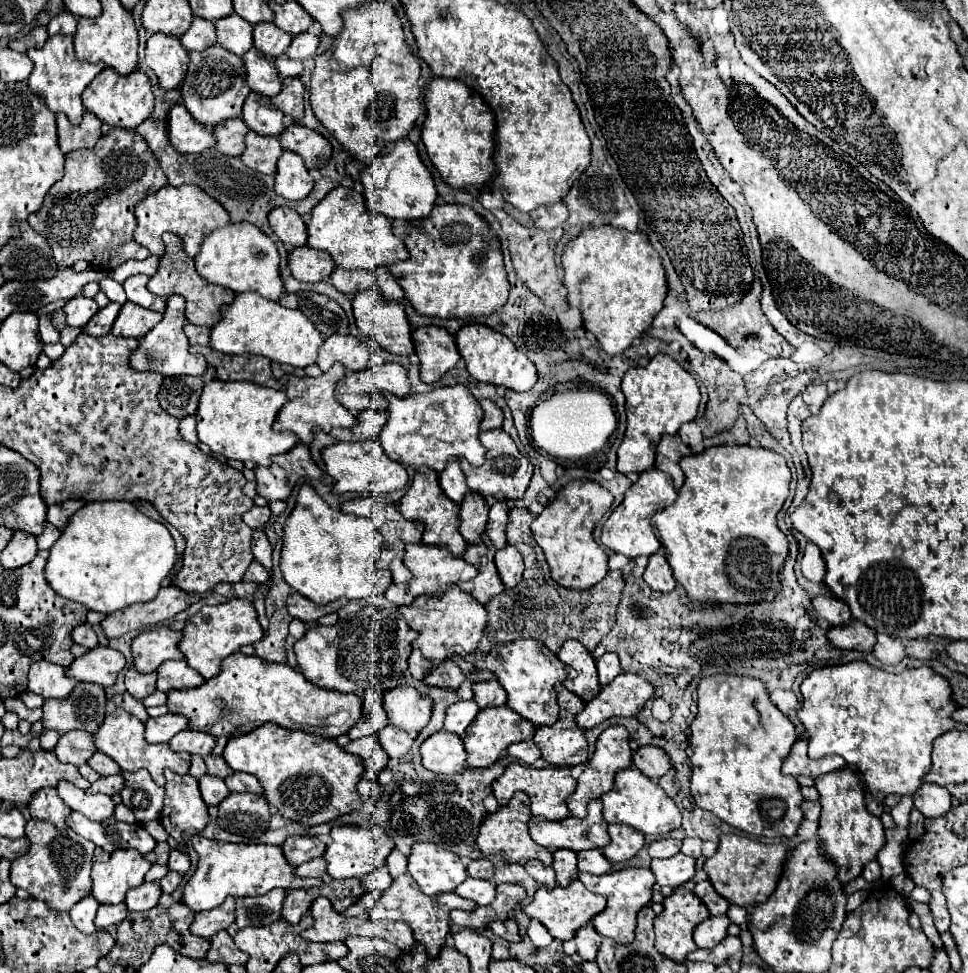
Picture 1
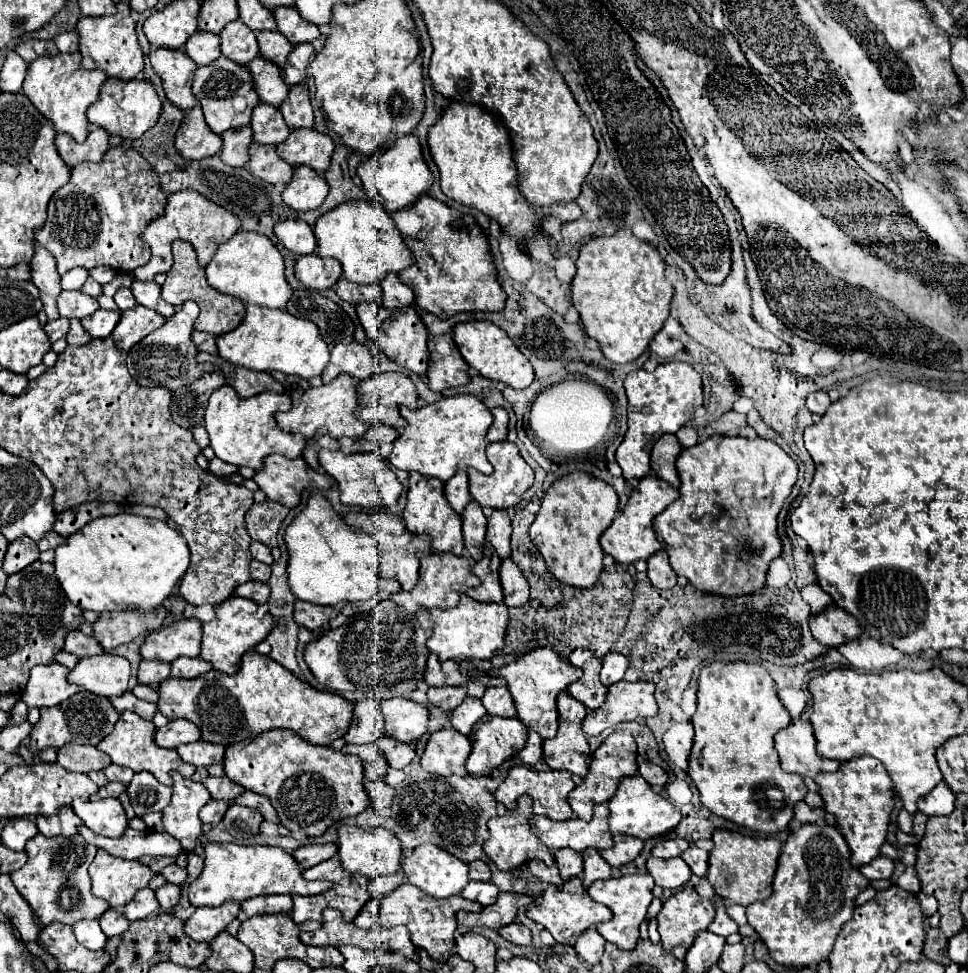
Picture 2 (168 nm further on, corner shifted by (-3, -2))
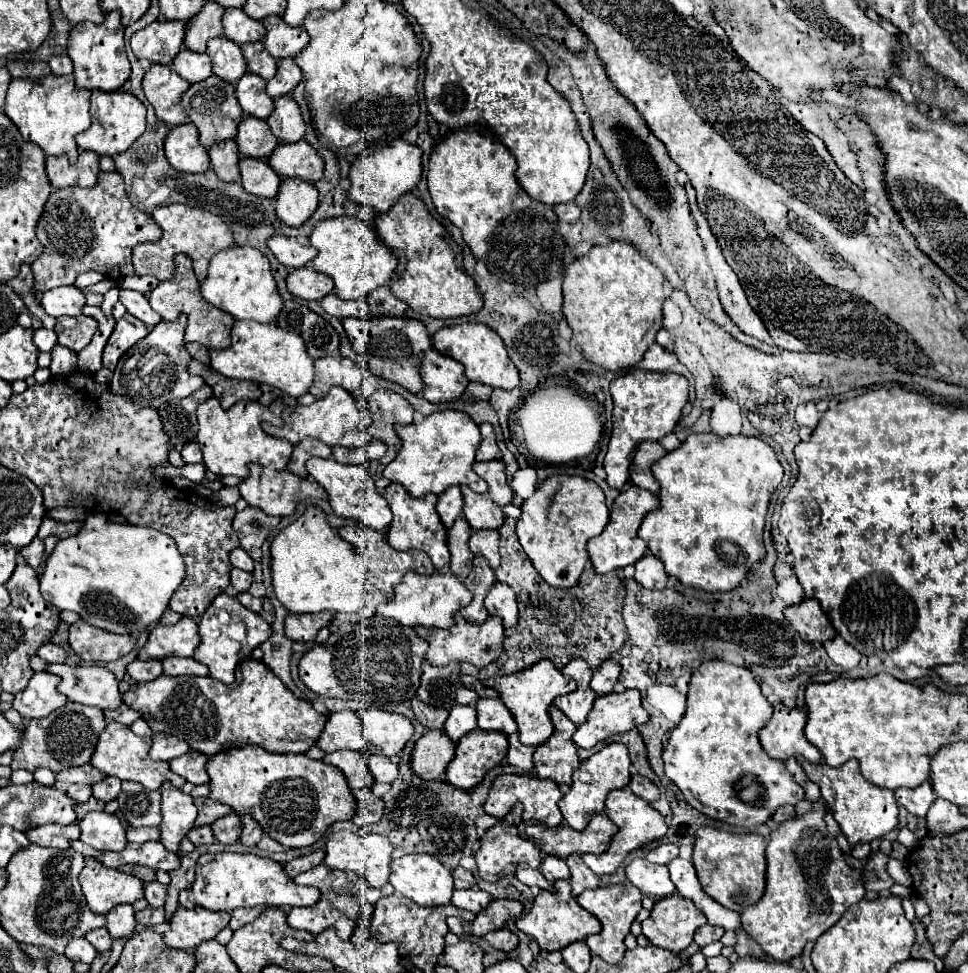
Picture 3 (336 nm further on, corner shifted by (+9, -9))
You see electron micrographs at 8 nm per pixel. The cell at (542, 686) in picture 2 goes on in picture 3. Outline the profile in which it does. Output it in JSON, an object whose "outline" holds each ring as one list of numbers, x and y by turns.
{"outline":[[547,660,537,662,535,666,529,666,529,670,521,670,519,674,487,678,487,680,483,680,483,684,473,686,477,690,477,694,483,698,501,698,505,702,505,706,511,710,511,714,519,726,519,740,529,746,541,746,541,742,547,742,547,738,553,734,553,724,551,724,547,708,551,706,551,702,557,696,569,694,577,688,577,682,573,678,567,678,565,674,561,674,561,670,557,670]]}

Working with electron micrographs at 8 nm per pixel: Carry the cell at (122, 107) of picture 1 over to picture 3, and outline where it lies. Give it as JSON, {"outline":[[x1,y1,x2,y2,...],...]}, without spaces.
{"outline":[[93,92,91,94,91,126,87,132,77,134,77,144,81,150,91,150,99,156,115,156,125,152,141,134,145,132,145,106,129,92]]}

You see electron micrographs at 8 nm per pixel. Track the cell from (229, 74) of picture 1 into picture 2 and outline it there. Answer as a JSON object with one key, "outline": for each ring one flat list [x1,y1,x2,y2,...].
{"outline":[[223,55,209,65,197,67,191,89,193,89,195,99,201,103,201,109,203,109,203,115,205,115,209,129,217,135,221,135,227,129,249,125,251,111,259,103,255,87,253,87,253,79,249,75,247,67,227,59]]}

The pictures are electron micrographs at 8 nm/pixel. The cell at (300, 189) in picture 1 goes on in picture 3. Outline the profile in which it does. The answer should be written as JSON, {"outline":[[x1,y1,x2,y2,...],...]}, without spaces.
{"outline":[[287,178,281,182,275,212,277,218,287,226,299,228,313,216,317,204,319,204,319,192,315,184,299,178]]}

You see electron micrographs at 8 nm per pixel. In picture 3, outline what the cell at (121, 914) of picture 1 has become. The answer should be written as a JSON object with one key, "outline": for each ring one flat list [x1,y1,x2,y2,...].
{"outline":[[99,928,99,930,91,930,85,934,85,938,95,946,97,952,107,952,111,948,111,936,107,934,105,928]]}

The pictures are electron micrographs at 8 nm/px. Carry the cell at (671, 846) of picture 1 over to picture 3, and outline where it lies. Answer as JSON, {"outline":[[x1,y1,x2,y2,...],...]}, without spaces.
{"outline":[[659,844,659,846,651,848,645,858,649,862,653,862,653,864,669,864,677,856,679,856,679,846,675,846,675,844]]}

